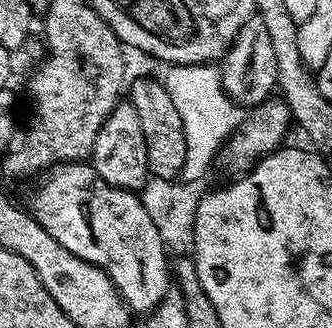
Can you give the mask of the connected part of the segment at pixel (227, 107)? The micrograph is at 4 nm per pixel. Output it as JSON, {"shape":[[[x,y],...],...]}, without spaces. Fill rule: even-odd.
{"shape":[[[172,64],[166,69],[166,71],[162,73],[161,83],[164,84],[164,86],[166,86],[169,90],[169,96],[173,98],[173,106],[177,106],[177,111],[181,113],[181,126],[185,126],[185,166],[183,167],[182,179],[186,181],[204,178],[208,175],[207,167],[209,167],[210,164],[212,167],[213,159],[216,157],[219,149],[222,148],[225,141],[231,137],[231,135],[233,135],[234,132],[236,132],[236,130],[239,128],[240,124],[243,123],[245,119],[244,109],[240,107],[240,105],[236,104],[235,99],[233,99],[232,96],[230,96],[230,94],[224,90],[223,73],[218,67],[216,67],[215,64]]]}

